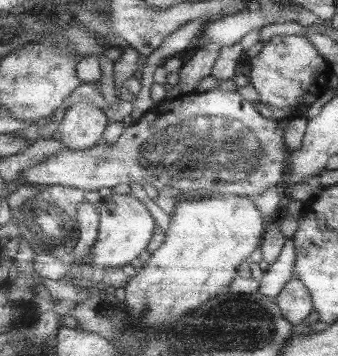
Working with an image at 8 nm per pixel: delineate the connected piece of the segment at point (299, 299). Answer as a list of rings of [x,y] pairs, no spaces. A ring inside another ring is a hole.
[[[294,278],[278,297],[283,315],[293,324],[305,323],[310,314],[317,309],[310,288],[300,279]]]

